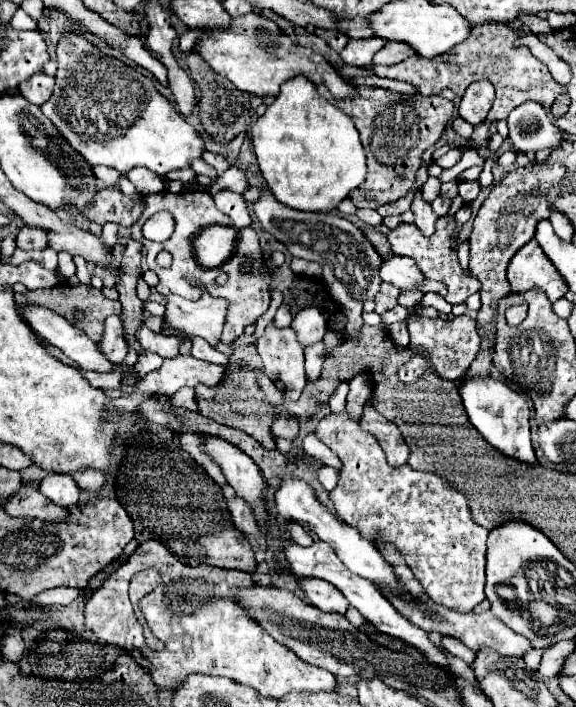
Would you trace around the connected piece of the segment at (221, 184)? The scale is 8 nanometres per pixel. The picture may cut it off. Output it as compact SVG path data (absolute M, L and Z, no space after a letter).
M231 167L229 171L223 173L223 177L209 189L211 195L215 195L219 189L231 189L235 193L245 193L249 189L249 181L245 173L239 167Z

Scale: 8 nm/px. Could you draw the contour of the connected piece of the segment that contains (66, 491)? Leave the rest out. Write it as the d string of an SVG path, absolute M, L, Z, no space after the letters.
M53 473L39 483L39 491L59 507L71 507L79 503L79 487L69 475Z

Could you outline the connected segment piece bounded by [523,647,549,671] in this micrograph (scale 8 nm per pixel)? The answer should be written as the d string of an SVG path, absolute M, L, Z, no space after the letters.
M543 647L541 649L532 649L524 654L523 660L526 663L528 669L536 671L536 667L539 666L541 657L547 649L549 649L549 647Z

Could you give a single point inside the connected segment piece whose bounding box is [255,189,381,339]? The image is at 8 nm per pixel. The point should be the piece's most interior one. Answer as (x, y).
(350, 265)

